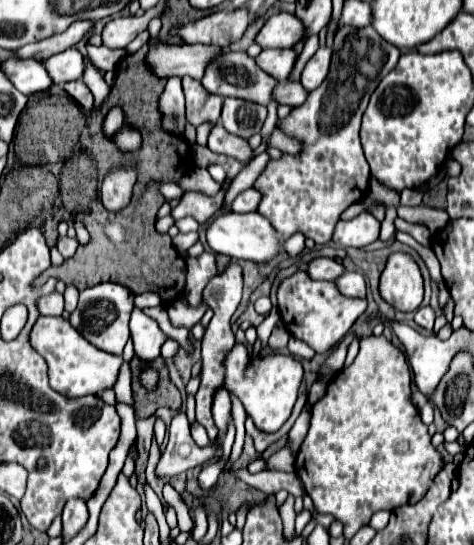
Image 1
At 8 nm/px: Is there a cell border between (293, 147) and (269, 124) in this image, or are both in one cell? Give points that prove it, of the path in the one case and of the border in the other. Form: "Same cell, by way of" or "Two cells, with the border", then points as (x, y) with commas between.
Two cells, with the border (269, 147), (268, 141), (276, 127)

